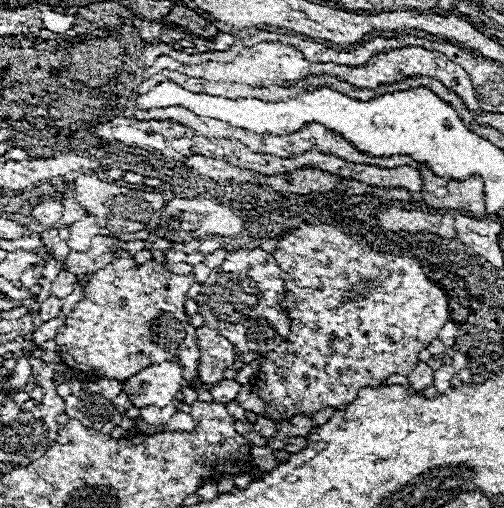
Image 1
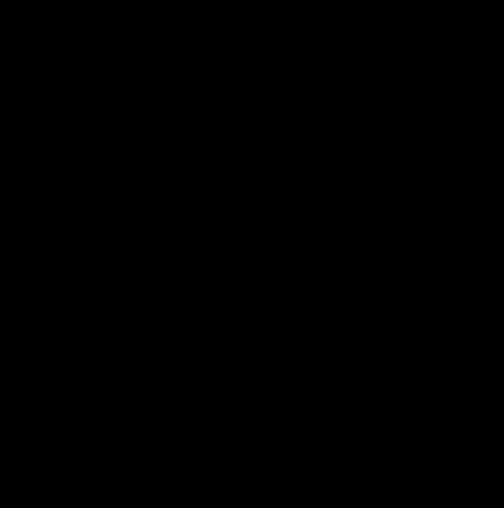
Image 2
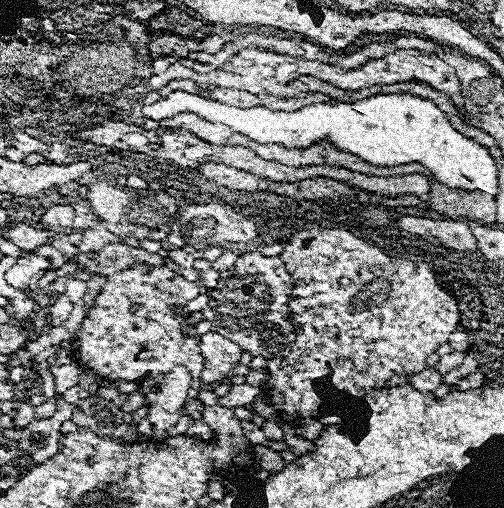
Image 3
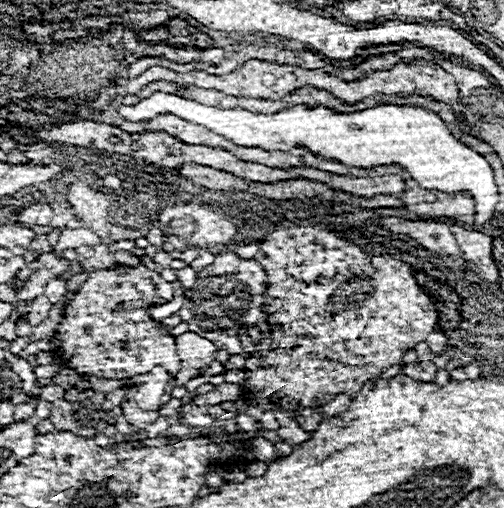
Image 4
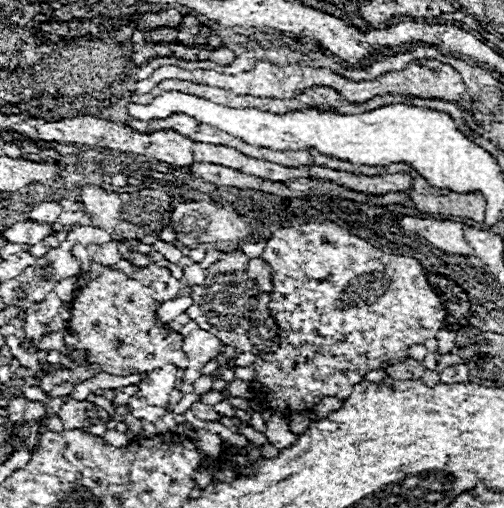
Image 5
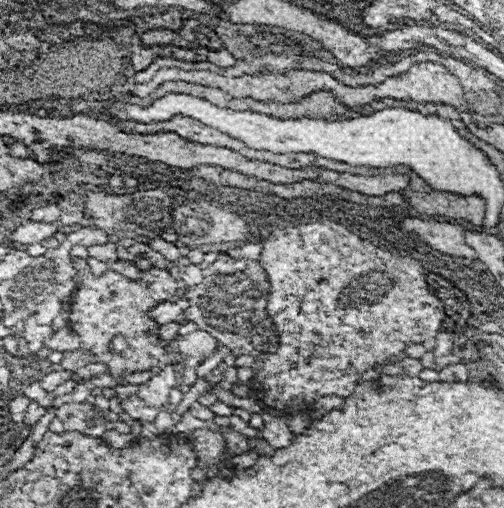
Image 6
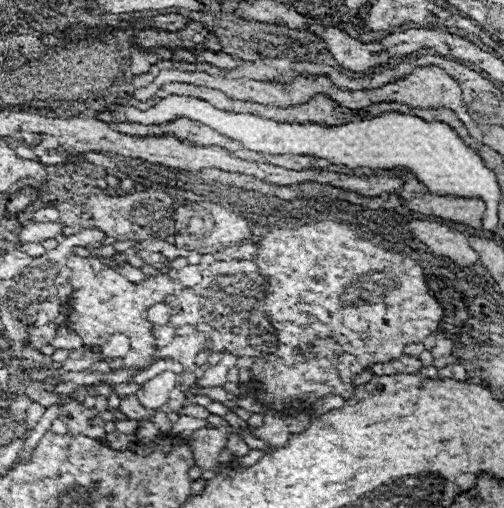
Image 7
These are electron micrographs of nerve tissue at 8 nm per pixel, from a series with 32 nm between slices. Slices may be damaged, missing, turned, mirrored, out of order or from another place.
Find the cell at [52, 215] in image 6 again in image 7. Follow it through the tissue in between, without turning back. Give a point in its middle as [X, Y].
[50, 214]

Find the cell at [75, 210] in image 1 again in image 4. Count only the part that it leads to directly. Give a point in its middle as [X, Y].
[63, 217]

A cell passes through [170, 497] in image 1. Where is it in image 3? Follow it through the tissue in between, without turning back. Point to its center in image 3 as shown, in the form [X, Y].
[95, 496]

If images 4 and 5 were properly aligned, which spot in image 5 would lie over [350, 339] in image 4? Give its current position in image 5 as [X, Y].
[360, 336]

